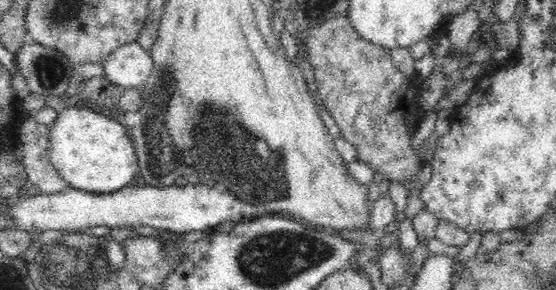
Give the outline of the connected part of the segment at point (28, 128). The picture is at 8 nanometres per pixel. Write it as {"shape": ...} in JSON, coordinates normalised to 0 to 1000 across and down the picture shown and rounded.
{"shape":[[[49,403],[38,424],[32,452],[36,510],[40,514],[40,566],[49,597],[54,631],[68,648],[67,662],[74,669],[94,669],[112,662],[121,652],[121,624],[106,600],[106,590],[92,566],[88,510],[90,434],[79,431],[59,403]]]}

